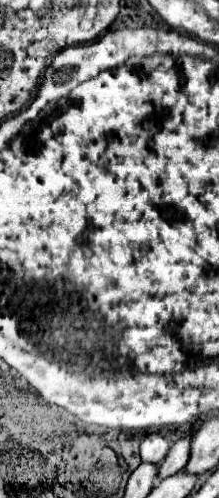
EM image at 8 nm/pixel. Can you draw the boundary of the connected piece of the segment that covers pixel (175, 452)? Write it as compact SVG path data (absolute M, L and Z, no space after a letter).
M184 437L184 439L180 439L180 441L176 441L172 445L166 459L160 463L158 481L182 471L186 467L186 463L188 463L188 457L190 457L190 437Z

